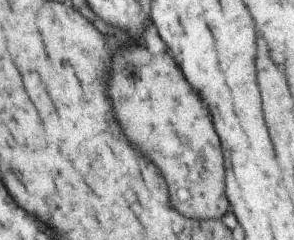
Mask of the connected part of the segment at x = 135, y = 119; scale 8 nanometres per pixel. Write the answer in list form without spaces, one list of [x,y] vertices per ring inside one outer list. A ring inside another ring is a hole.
[[[137,45],[135,53],[133,47],[121,49],[113,59],[109,95],[113,99],[113,107],[117,107],[117,119],[121,119],[133,147],[139,147],[147,159],[153,159],[153,163],[161,167],[161,173],[165,173],[167,183],[175,187],[171,189],[173,207],[181,207],[181,213],[191,219],[203,219],[203,213],[205,219],[225,219],[231,203],[225,195],[223,145],[209,109],[201,95],[185,79],[175,59],[167,53],[153,55],[143,45]]]

